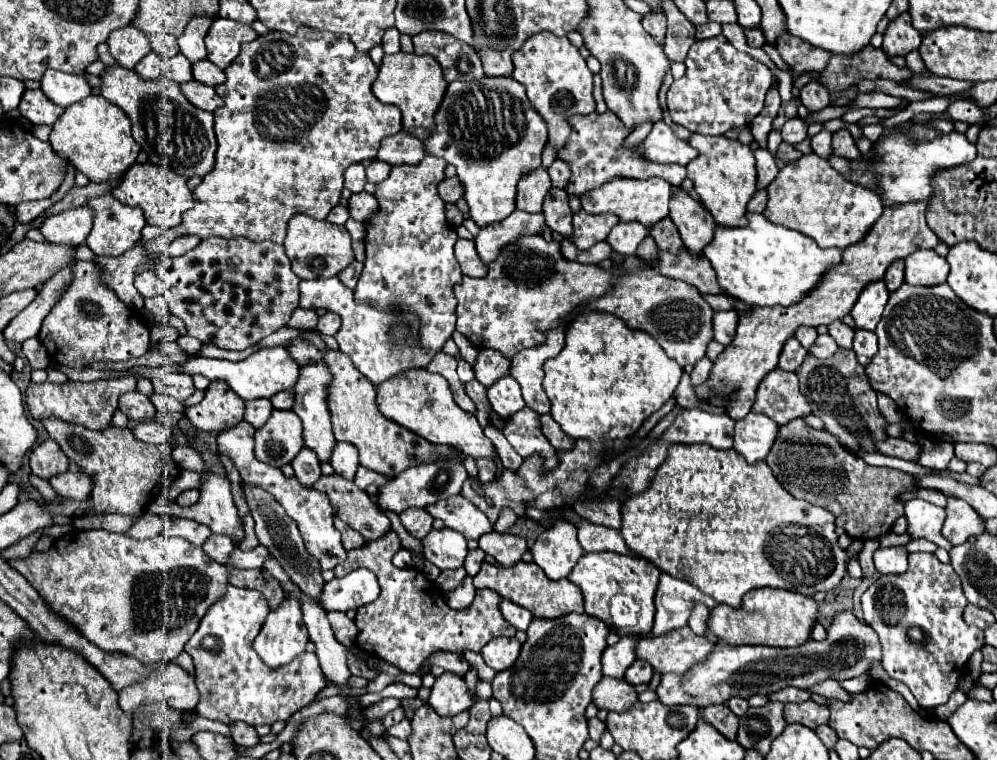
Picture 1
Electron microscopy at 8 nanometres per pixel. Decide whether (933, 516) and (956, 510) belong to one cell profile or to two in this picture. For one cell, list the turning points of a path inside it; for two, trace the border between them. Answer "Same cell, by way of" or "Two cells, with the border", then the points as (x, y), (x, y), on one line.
Two cells, with the border (944, 508), (945, 520), (941, 529), (941, 535), (952, 546)

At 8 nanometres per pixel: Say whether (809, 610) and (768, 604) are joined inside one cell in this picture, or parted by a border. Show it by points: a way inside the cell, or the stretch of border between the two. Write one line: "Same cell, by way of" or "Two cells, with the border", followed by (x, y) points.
Same cell, by way of (799, 609)

